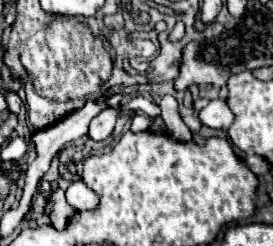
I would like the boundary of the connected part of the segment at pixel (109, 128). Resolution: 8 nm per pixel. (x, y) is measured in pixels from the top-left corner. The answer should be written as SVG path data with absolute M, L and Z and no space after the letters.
M114 108L104 110L102 114L98 114L98 116L90 122L90 132L88 132L88 136L90 136L92 140L98 140L98 142L110 138L112 132L114 132L114 126L116 126L116 118L118 118L118 114L116 114Z

